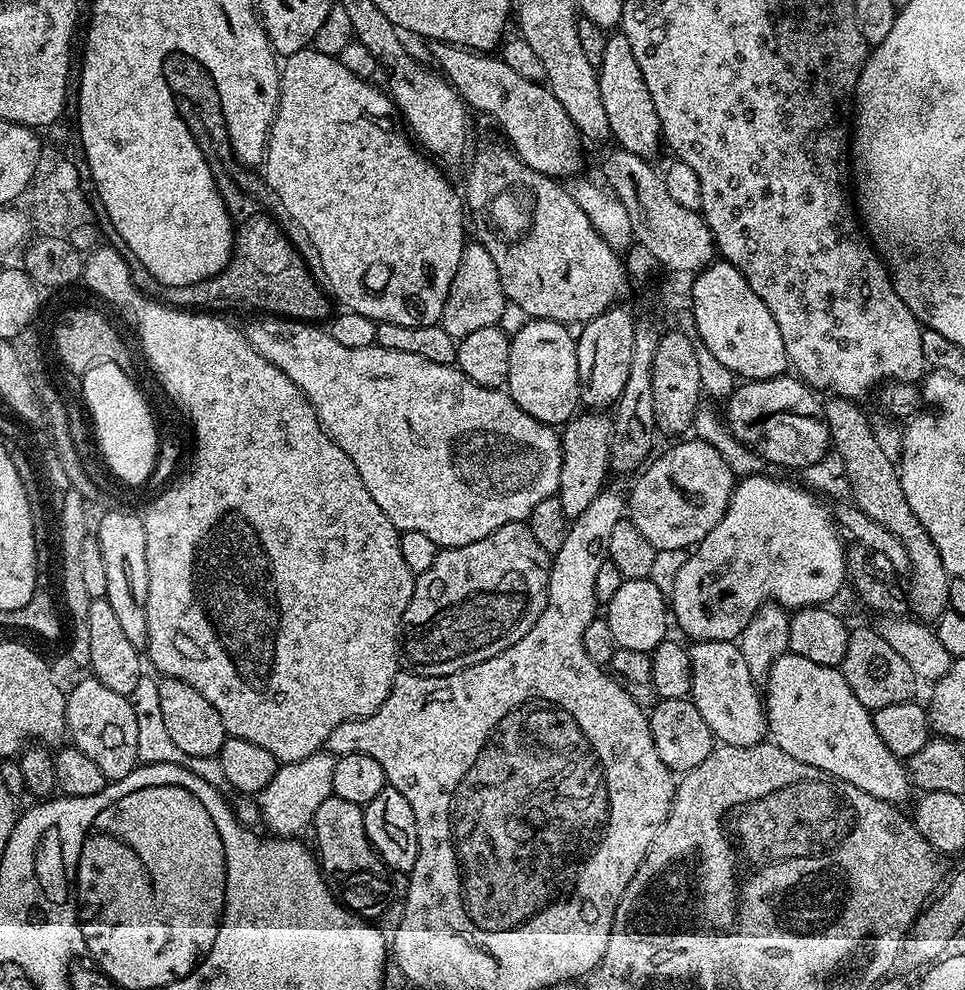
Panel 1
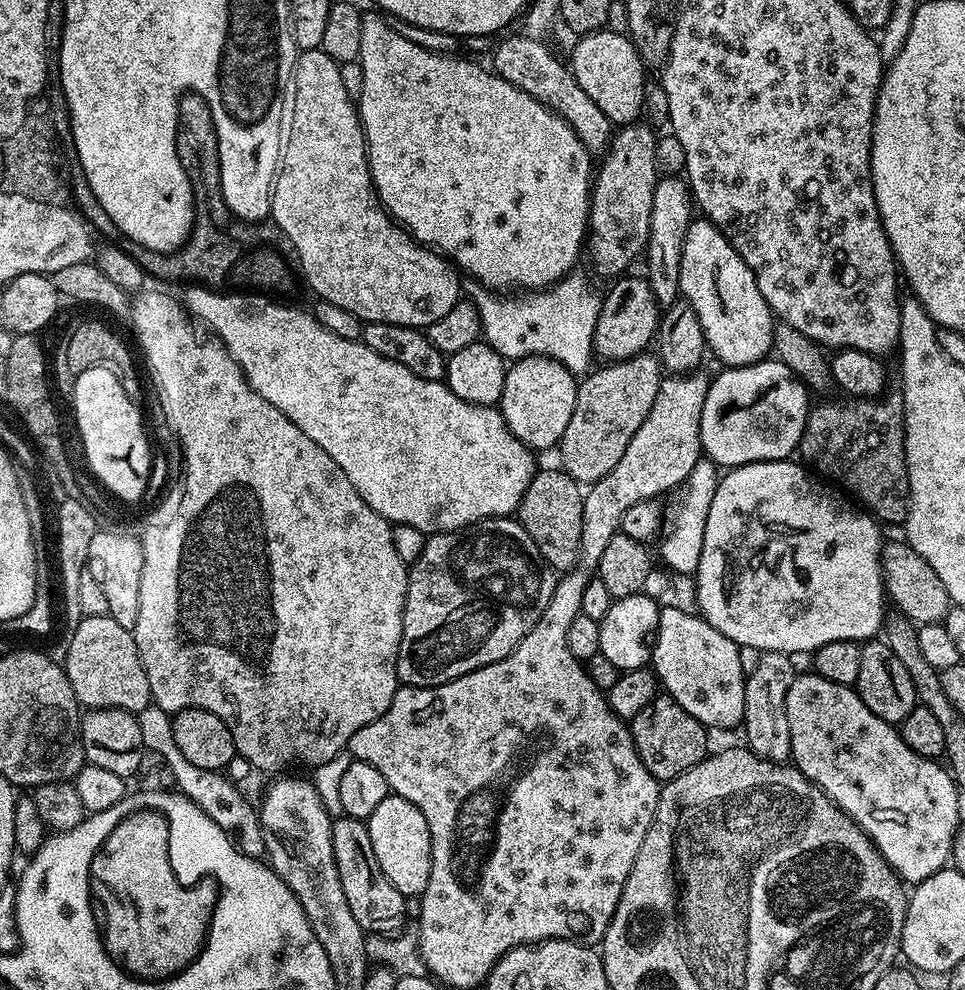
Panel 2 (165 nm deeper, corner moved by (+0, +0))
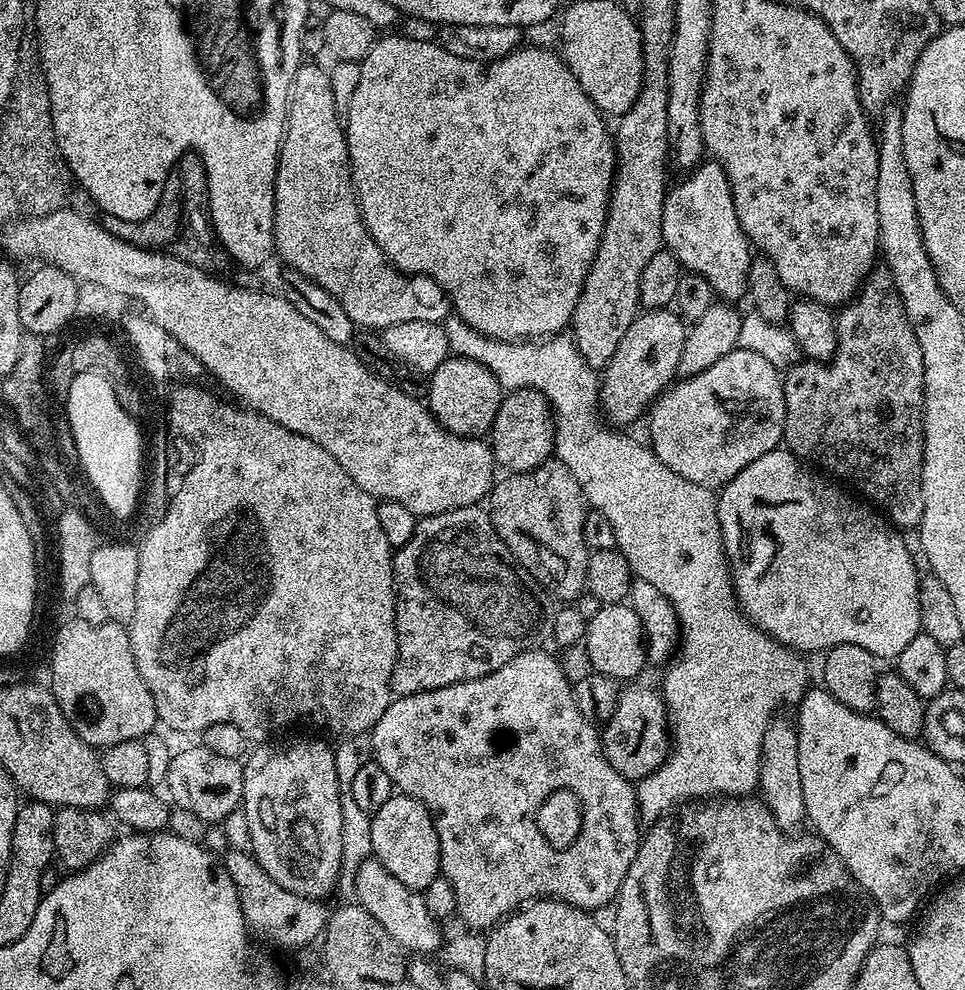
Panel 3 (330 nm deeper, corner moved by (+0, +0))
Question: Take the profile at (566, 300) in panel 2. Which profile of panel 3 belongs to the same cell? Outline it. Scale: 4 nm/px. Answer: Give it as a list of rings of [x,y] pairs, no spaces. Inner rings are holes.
[[[455,314],[445,316],[442,323],[446,330],[446,342],[451,355],[461,356],[462,358],[474,358],[474,362],[482,362],[482,366],[486,366],[490,370],[490,374],[494,374],[494,378],[498,378],[501,389],[508,392],[516,392],[520,388],[533,388],[541,392],[551,402],[552,415],[556,417],[555,459],[562,461],[566,466],[566,470],[570,470],[570,474],[574,474],[574,478],[578,478],[578,486],[582,486],[584,499],[588,501],[595,511],[601,512],[610,522],[612,533],[616,539],[616,548],[628,559],[628,565],[632,567],[633,577],[637,580],[650,582],[650,586],[662,590],[662,594],[666,594],[666,598],[674,606],[676,617],[680,619],[682,639],[679,641],[678,651],[675,653],[671,663],[663,669],[663,672],[665,672],[662,695],[665,704],[668,706],[670,751],[662,762],[662,766],[658,766],[649,776],[642,777],[635,785],[636,806],[640,810],[641,817],[645,821],[655,822],[667,817],[671,813],[668,811],[675,804],[681,803],[680,805],[683,805],[685,802],[700,802],[705,798],[744,798],[749,794],[755,793],[760,783],[762,738],[777,715],[776,707],[783,700],[788,704],[792,704],[791,706],[799,705],[800,700],[804,697],[804,693],[810,687],[810,681],[808,681],[808,672],[804,669],[803,662],[800,661],[803,660],[801,653],[793,652],[791,648],[788,648],[785,644],[780,644],[773,636],[768,636],[765,632],[761,632],[741,612],[740,606],[736,602],[736,591],[732,589],[732,574],[728,571],[728,559],[724,553],[722,530],[720,529],[718,514],[716,513],[717,497],[714,495],[713,489],[698,486],[698,482],[686,482],[686,478],[682,478],[682,474],[674,474],[674,470],[670,470],[670,466],[666,466],[661,460],[657,460],[656,455],[653,454],[651,447],[647,443],[641,442],[639,444],[634,437],[627,436],[624,433],[627,431],[617,430],[615,427],[605,423],[601,413],[598,411],[601,377],[598,375],[597,369],[591,368],[582,358],[582,354],[578,354],[576,344],[573,342],[571,335],[557,334],[539,340],[495,340],[486,334],[478,334],[478,330],[474,330],[461,316]]]

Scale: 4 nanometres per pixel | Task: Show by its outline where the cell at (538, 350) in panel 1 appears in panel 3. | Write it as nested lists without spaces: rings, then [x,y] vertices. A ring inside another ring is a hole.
[[[520,388],[516,392],[508,392],[503,397],[498,406],[498,414],[492,423],[490,433],[490,447],[492,450],[492,459],[497,465],[500,464],[509,473],[525,472],[534,470],[539,464],[553,455],[554,445],[556,443],[556,417],[552,415],[552,404],[539,392],[533,388]]]

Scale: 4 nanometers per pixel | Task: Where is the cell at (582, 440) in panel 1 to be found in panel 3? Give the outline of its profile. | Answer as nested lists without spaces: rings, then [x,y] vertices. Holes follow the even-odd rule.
[[[671,307],[644,310],[637,315],[634,322],[630,322],[630,330],[618,342],[618,350],[614,350],[614,358],[602,370],[600,382],[599,411],[603,419],[612,426],[628,426],[636,419],[643,417],[651,408],[657,396],[677,379],[678,358],[682,358],[682,346],[686,342],[688,328],[685,321]]]

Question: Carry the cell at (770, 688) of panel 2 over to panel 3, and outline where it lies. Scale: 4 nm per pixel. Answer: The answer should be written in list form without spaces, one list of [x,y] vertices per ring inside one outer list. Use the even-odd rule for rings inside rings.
[[[773,719],[762,738],[758,792],[777,826],[783,832],[796,834],[803,829],[800,827],[805,827],[808,818],[806,798],[802,798],[802,774],[798,774],[798,738],[795,723],[791,719],[780,719]]]

